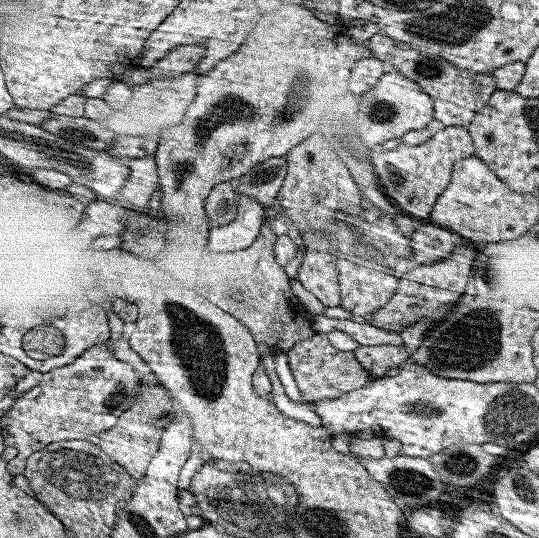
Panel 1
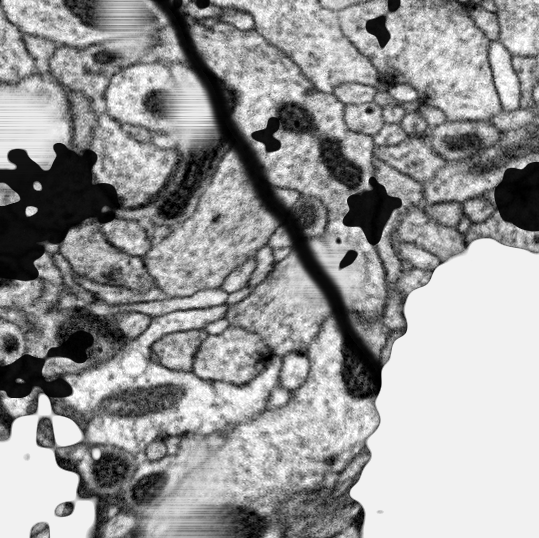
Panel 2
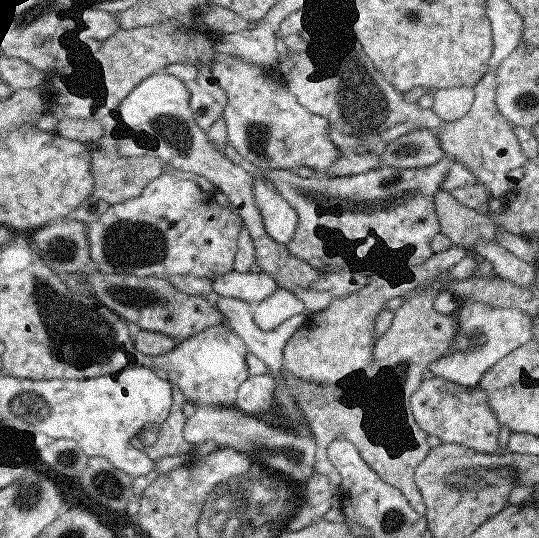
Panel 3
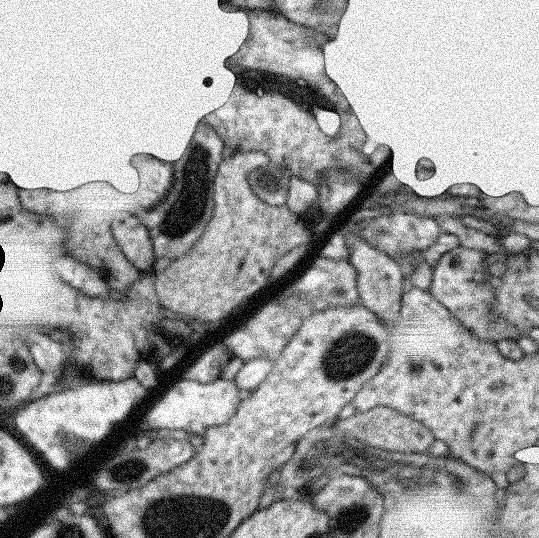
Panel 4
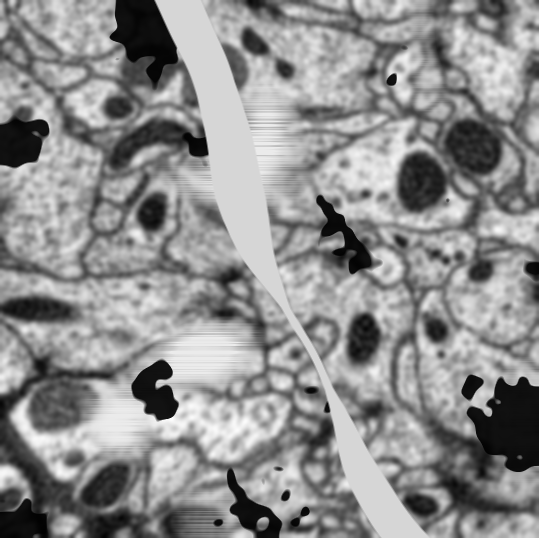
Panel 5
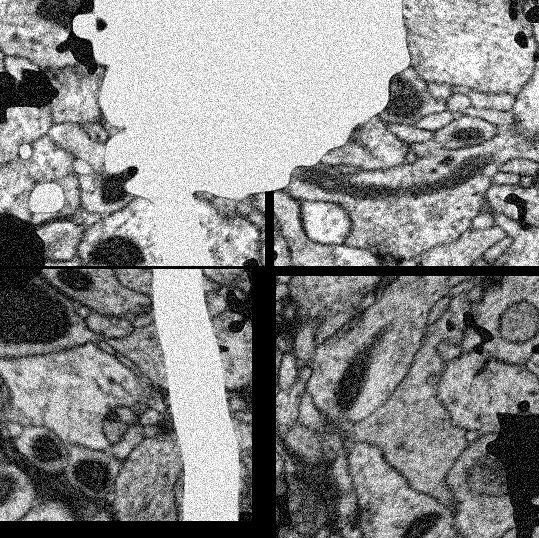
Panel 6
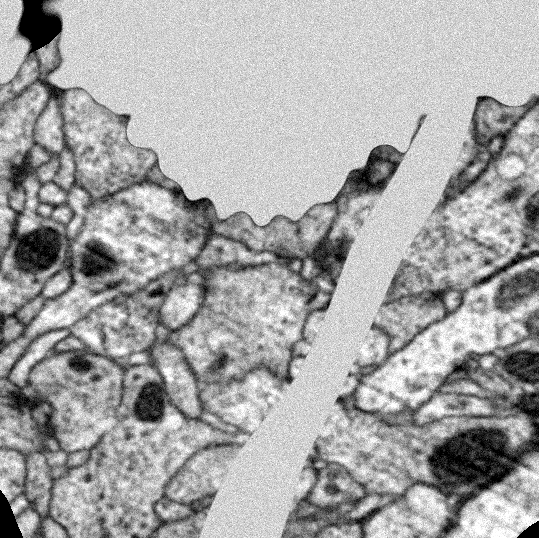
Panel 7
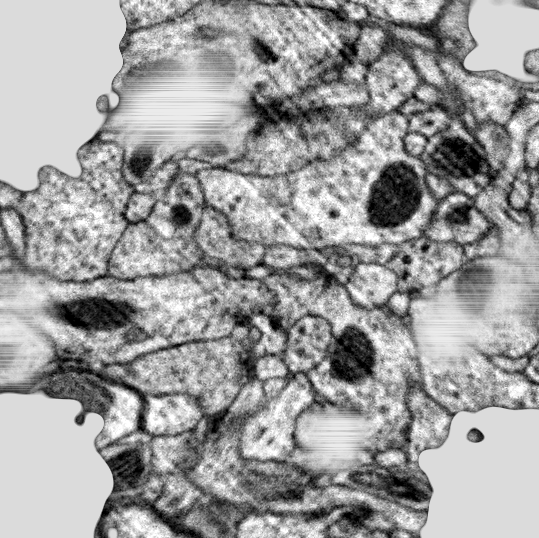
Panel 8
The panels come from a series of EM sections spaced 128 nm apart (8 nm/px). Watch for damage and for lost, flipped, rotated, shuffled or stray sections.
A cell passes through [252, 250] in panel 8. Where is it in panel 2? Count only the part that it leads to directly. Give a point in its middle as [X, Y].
[247, 203]

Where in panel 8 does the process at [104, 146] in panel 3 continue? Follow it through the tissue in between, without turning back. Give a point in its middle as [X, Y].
[157, 184]

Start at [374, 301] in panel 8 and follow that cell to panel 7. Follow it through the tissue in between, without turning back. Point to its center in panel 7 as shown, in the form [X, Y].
[183, 304]

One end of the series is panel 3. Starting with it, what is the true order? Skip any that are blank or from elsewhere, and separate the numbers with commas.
3, 6, 1, 2, 4, 7, 5, 8

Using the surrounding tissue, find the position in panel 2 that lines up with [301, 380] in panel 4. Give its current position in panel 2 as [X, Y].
[341, 389]

